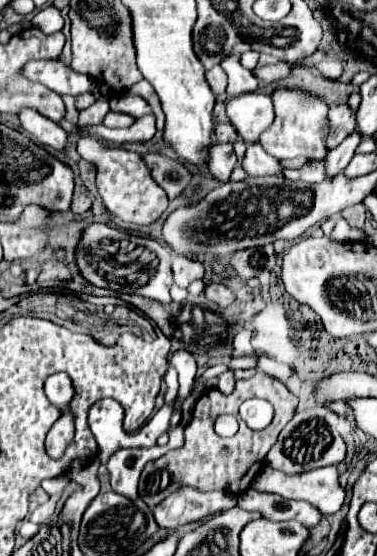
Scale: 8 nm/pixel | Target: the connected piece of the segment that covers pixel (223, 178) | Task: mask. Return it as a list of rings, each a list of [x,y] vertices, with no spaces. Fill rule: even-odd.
[[[215,144],[209,152],[209,170],[219,182],[229,182],[231,172],[237,164],[237,156],[231,144]]]

